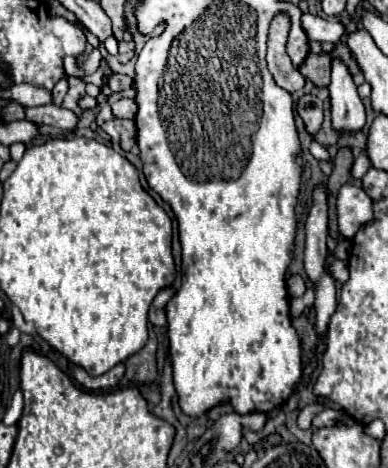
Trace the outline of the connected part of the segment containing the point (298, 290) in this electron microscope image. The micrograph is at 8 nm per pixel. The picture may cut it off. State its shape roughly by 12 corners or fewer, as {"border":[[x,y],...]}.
{"border":[[290,275],[290,297],[302,297],[306,283],[300,275]]}

